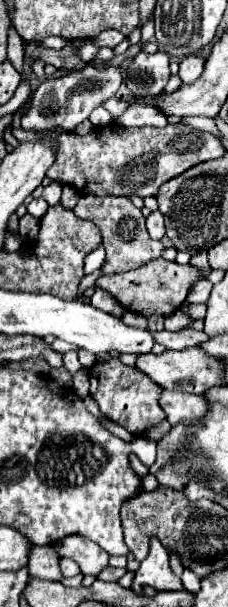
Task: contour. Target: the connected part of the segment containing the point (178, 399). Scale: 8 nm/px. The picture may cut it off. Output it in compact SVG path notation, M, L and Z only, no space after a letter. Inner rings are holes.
M169 390L161 392L159 404L171 424L177 424L181 420L197 424L207 408L205 396L187 394L187 392L169 392Z

